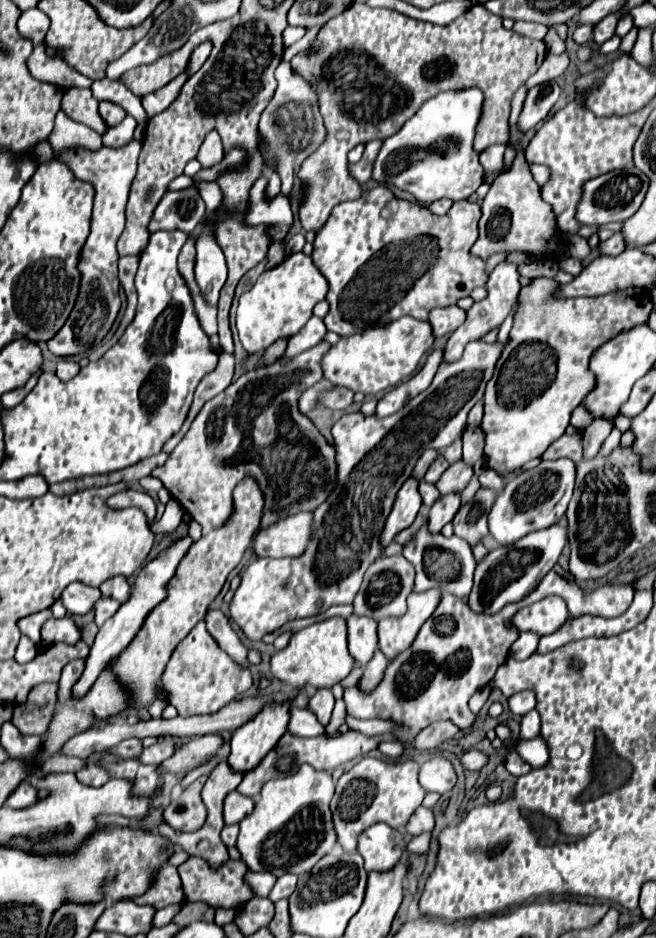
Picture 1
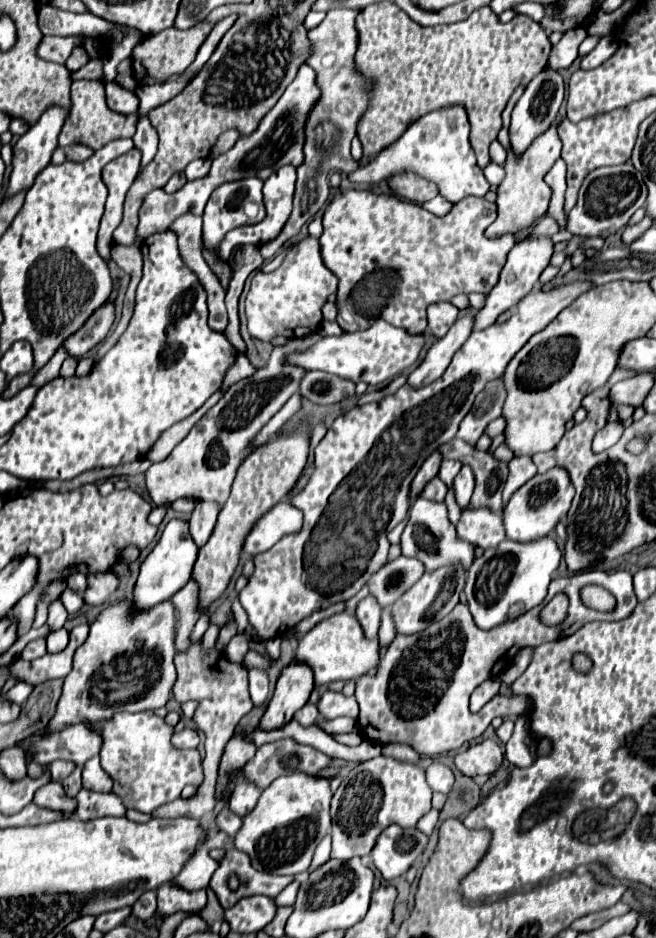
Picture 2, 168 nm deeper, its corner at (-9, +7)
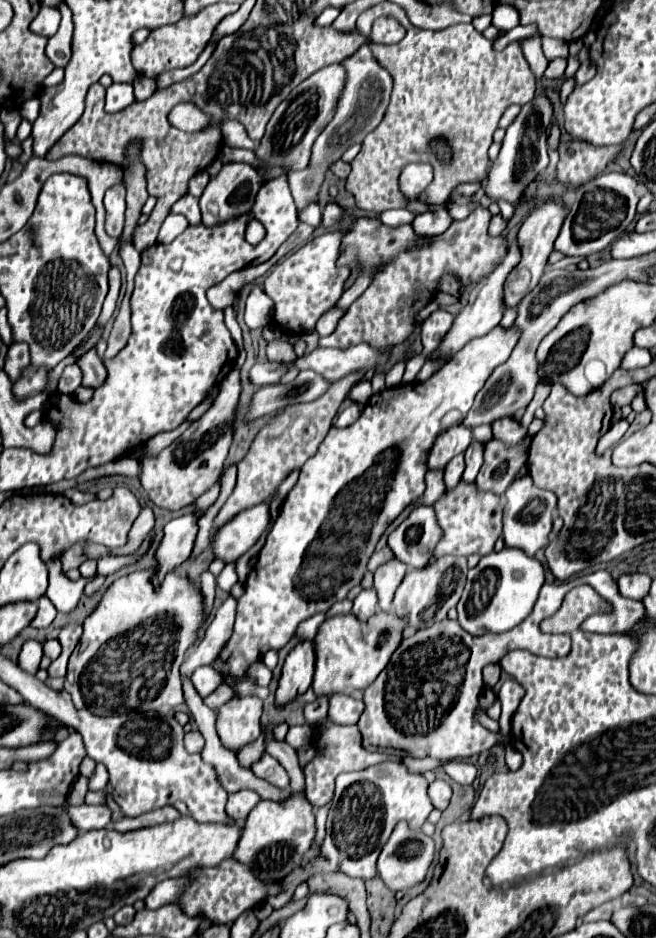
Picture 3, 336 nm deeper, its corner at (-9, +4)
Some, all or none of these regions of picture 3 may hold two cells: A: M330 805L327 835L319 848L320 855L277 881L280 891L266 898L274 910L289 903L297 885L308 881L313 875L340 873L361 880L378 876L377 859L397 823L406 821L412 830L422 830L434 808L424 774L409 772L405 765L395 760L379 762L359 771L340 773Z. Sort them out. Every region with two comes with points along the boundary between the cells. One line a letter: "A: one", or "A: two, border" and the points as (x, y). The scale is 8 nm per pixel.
A: one

